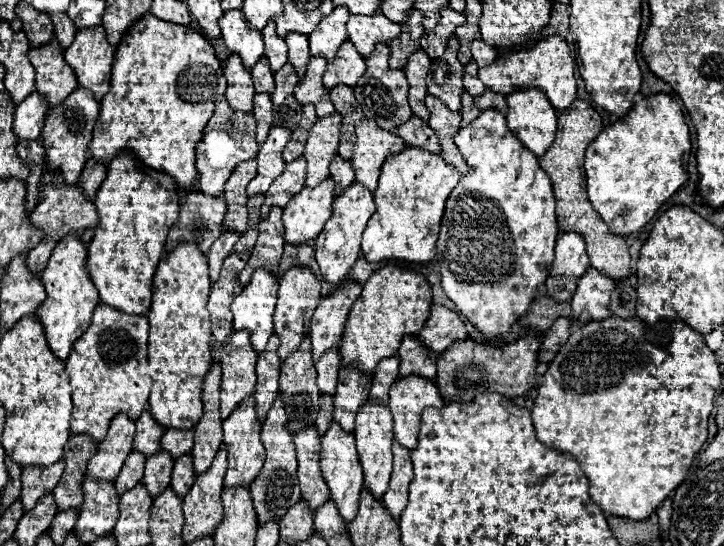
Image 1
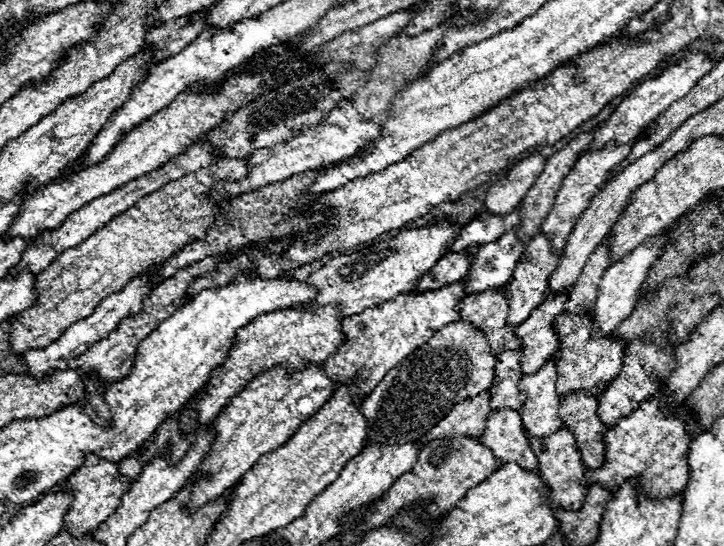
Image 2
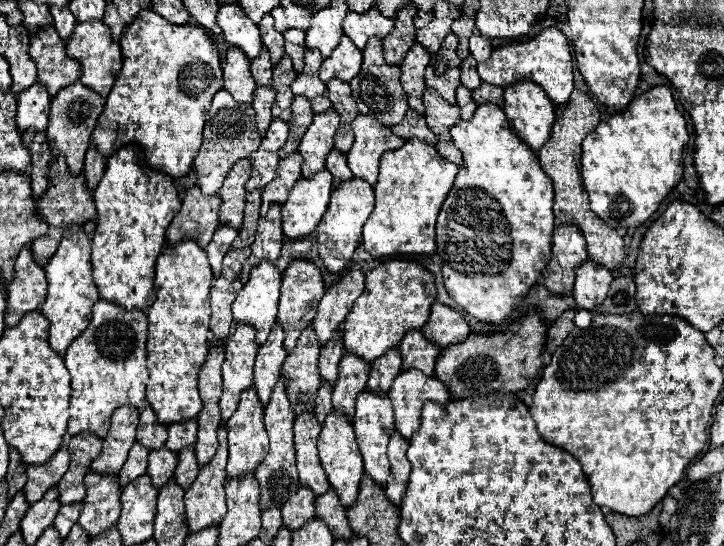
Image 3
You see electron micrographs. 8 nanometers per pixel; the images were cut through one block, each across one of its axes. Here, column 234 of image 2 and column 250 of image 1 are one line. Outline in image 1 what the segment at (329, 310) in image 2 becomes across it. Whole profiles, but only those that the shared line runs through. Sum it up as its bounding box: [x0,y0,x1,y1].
[220,330,258,420]

